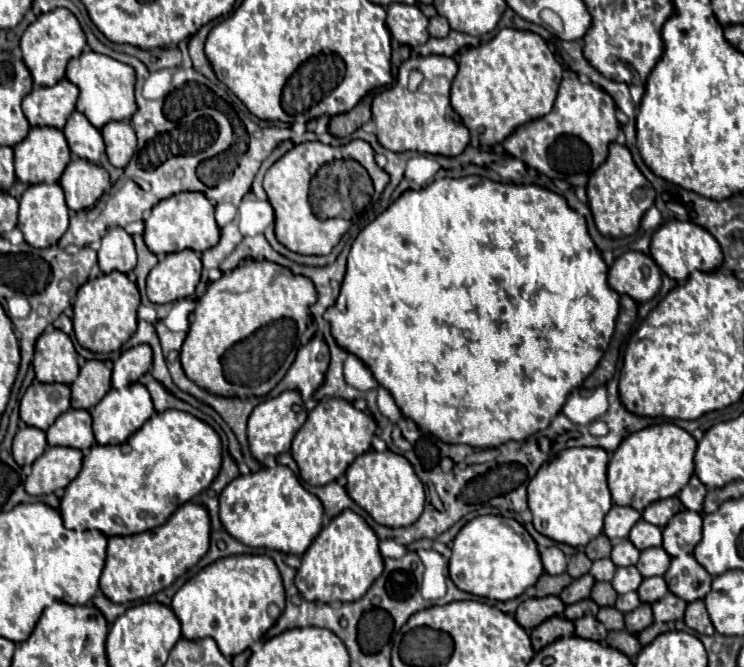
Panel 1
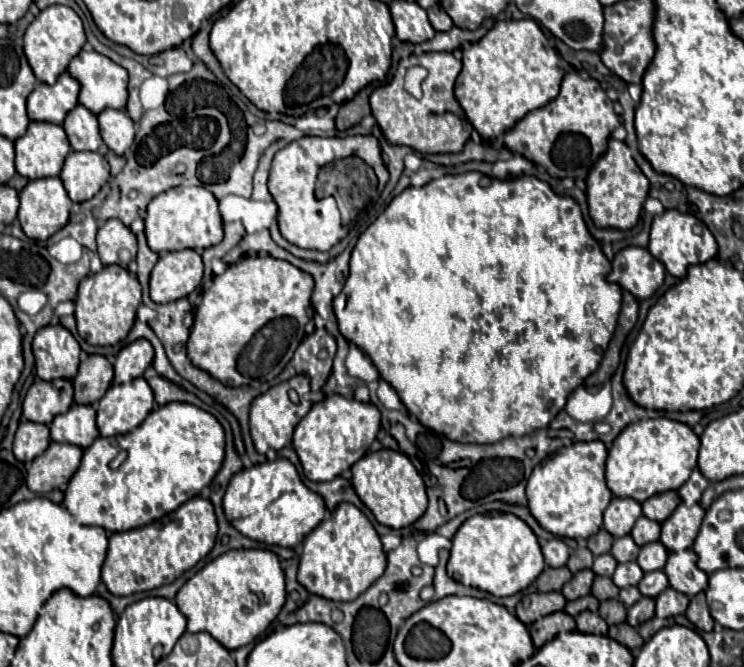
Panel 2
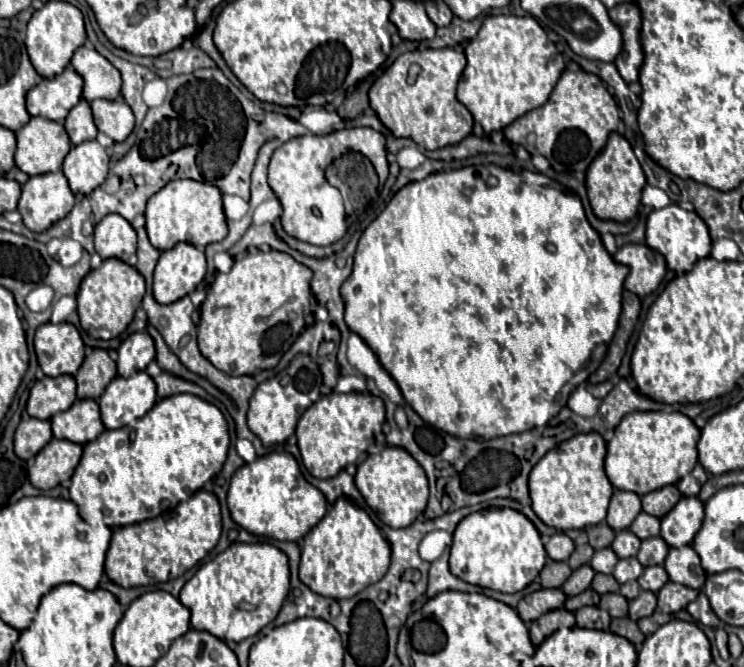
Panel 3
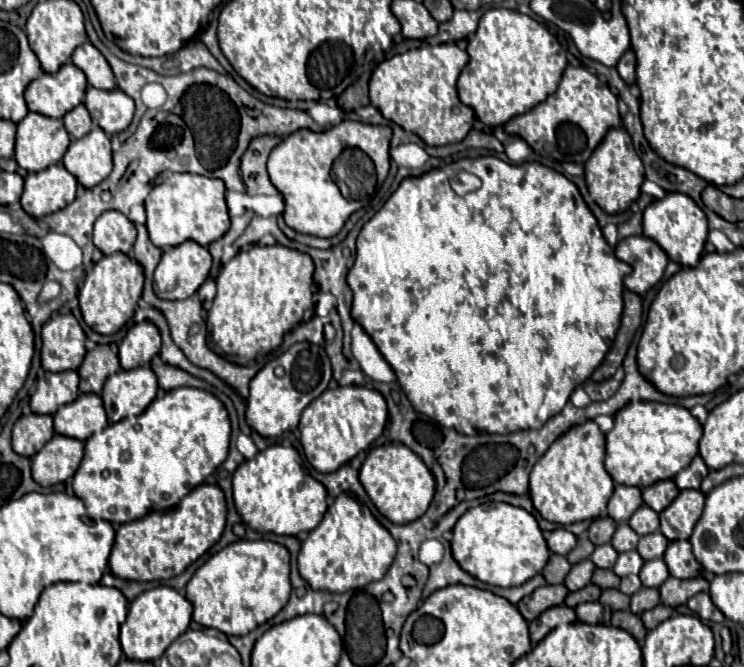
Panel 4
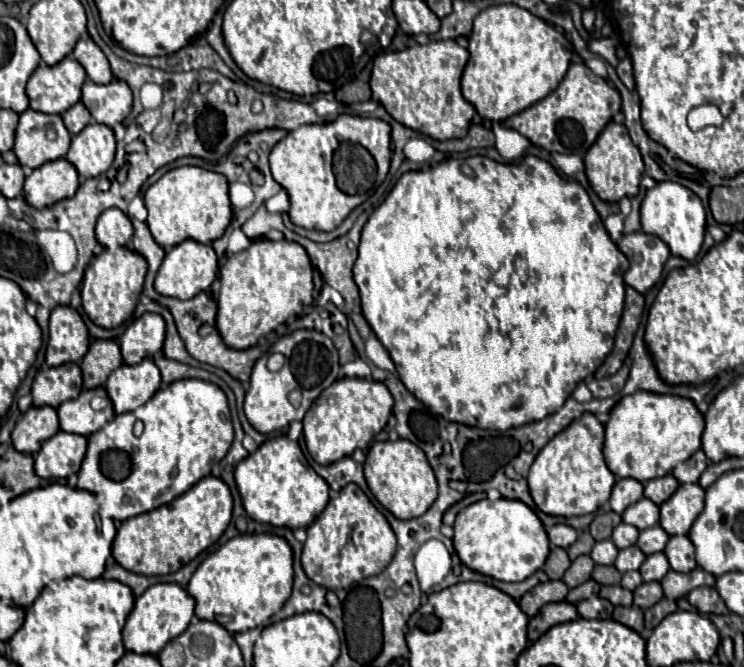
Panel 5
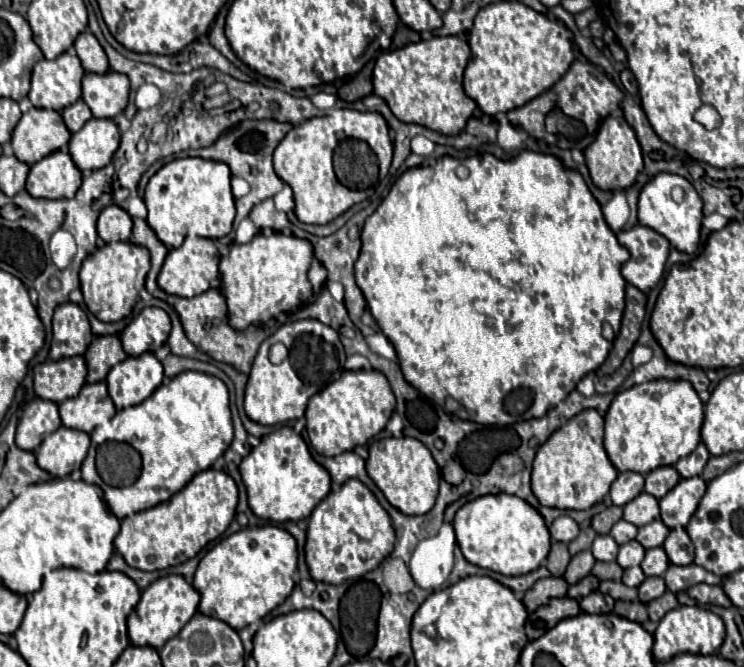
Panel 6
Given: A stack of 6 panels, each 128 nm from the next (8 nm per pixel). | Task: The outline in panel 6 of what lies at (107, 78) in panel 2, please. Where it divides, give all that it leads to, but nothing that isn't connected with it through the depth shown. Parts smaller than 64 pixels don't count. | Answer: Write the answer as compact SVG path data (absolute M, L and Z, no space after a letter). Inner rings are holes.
M82 32L74 42L76 56L80 58L86 72L108 72L108 58L92 32Z

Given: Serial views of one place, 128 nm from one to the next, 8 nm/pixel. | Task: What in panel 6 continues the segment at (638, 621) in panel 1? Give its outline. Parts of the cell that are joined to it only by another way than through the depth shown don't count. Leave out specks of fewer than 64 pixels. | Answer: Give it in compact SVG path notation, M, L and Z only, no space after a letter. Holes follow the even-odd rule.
M652 576L652 578L646 578L646 580L638 586L638 600L640 600L642 604L648 604L648 602L660 598L664 592L666 592L664 580L662 580L660 576Z

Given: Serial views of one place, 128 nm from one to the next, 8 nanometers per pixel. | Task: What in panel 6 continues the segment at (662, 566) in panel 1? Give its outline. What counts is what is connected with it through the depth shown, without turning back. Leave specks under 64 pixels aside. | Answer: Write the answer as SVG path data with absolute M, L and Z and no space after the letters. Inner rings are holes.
M656 518L654 522L638 528L636 540L638 540L646 550L650 550L650 548L662 546L664 540L666 540L666 536L668 536L668 528L664 526L664 522L662 522L660 518Z

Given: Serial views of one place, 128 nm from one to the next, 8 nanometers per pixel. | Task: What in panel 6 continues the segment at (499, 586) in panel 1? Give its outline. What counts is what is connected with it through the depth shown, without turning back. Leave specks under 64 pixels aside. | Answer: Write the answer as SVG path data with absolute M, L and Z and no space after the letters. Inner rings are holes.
M488 494L464 504L456 512L454 530L456 542L470 564L504 576L522 576L536 570L550 550L550 532L544 518L512 494Z

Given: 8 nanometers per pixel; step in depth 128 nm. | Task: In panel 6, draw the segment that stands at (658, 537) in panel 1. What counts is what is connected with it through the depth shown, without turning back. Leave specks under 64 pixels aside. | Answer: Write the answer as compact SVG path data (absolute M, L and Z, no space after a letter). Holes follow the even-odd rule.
M646 492L638 494L634 500L630 500L624 506L624 520L632 522L634 526L644 526L650 524L652 520L656 520L660 516L658 510L658 500Z

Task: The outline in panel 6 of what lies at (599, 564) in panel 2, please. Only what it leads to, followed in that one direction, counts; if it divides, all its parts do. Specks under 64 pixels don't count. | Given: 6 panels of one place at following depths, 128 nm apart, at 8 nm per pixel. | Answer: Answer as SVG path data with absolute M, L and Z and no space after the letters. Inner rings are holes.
M596 536L592 544L592 554L596 560L602 560L602 562L616 560L616 552L618 552L618 544L612 536Z

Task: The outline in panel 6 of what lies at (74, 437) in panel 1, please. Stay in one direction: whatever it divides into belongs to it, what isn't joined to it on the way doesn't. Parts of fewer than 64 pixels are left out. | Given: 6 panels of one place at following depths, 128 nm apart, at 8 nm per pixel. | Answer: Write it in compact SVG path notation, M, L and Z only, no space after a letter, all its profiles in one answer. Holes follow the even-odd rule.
M104 382L98 384L84 384L78 396L68 398L58 404L60 418L66 428L92 432L96 428L96 412L100 408L100 400L108 398L108 390Z

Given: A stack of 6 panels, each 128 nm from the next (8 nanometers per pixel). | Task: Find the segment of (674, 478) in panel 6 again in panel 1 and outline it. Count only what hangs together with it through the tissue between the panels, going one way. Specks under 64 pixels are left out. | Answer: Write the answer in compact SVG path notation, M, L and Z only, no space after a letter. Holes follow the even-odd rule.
M676 496L672 498L666 498L666 500L658 500L654 504L650 504L644 512L642 512L642 518L654 526L660 526L664 528L674 514L678 514L682 510L682 504Z

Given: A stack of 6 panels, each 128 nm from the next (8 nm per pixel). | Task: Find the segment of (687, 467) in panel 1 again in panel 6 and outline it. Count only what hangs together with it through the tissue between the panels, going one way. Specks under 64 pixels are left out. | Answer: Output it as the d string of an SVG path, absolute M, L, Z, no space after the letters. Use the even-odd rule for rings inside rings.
M652 380L620 392L606 414L604 448L618 472L638 472L646 476L660 466L674 466L700 442L704 406L684 380Z

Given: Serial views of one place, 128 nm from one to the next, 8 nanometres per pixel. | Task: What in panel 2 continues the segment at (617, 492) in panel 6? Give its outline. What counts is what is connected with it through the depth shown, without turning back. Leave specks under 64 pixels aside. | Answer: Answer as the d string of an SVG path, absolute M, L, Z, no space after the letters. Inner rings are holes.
M614 496L608 508L604 510L604 528L614 536L630 534L634 522L642 516L642 506L632 498L618 498Z

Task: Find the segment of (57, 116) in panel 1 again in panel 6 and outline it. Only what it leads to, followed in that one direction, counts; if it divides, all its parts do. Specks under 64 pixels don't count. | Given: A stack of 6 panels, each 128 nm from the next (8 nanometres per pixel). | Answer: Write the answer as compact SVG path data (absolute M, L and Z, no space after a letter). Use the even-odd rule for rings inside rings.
M64 52L56 60L42 58L32 70L30 102L36 108L62 110L80 98L84 68L74 52Z

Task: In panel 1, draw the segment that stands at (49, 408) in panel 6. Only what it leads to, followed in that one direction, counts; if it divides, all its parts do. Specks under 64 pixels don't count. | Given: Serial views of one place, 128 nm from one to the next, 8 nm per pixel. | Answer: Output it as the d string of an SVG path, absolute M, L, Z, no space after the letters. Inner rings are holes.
M22 426L14 436L12 456L14 456L16 464L20 464L20 466L32 464L36 458L42 456L46 446L48 446L48 442L46 442L46 434L42 430L32 428L32 426Z

